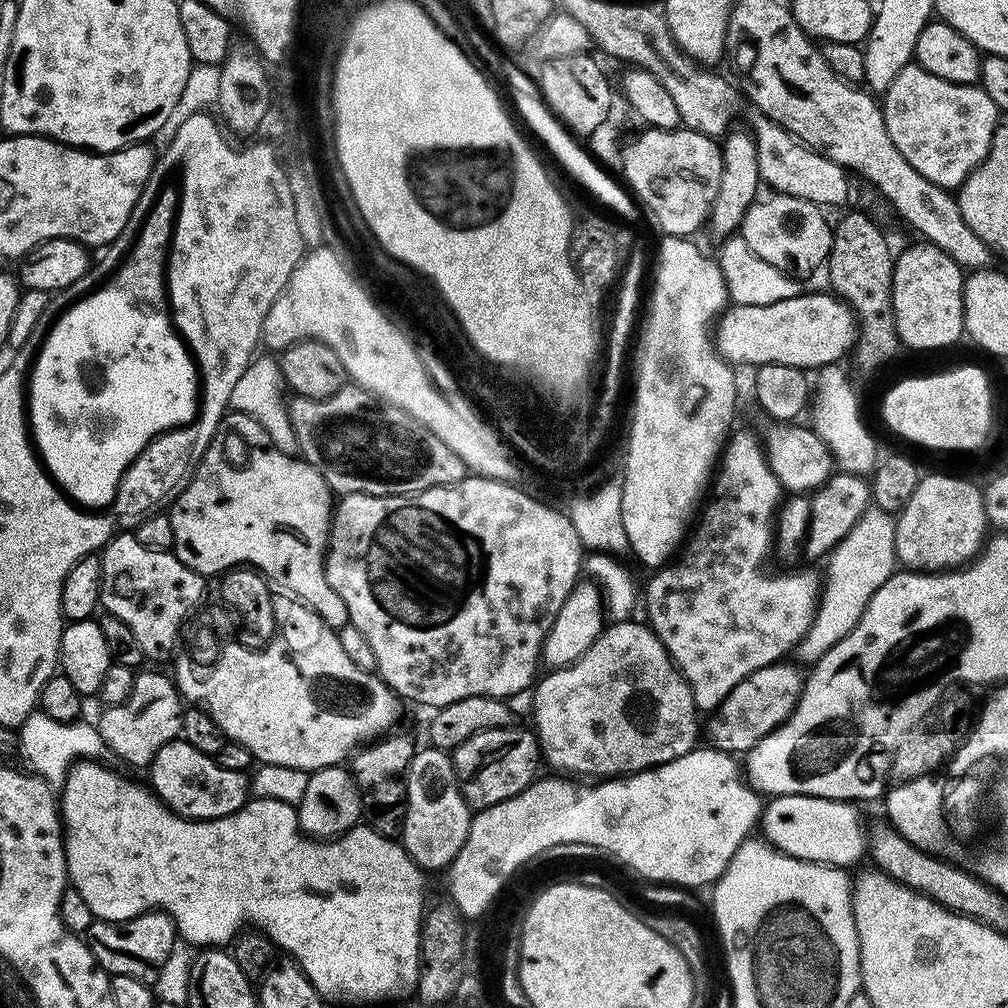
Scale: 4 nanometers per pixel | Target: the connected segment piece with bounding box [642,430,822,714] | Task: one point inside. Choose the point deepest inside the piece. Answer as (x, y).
(718, 616)

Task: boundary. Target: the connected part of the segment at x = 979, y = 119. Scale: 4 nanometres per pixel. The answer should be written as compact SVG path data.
M915 62L907 64L898 78L890 82L890 86L882 94L882 107L890 142L898 146L898 154L902 154L902 158L906 158L906 162L910 162L910 166L914 166L914 170L922 174L922 178L934 182L939 188L949 190L959 189L968 175L984 161L992 145L996 125L1002 119L994 98L990 98L990 94L979 83L946 82L946 78L930 74Z

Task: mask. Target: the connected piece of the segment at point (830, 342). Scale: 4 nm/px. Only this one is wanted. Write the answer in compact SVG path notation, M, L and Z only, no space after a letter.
M831 291L807 292L769 305L733 303L725 308L714 325L717 352L733 366L781 364L819 370L827 364L840 364L843 356L855 349L858 335L856 316Z

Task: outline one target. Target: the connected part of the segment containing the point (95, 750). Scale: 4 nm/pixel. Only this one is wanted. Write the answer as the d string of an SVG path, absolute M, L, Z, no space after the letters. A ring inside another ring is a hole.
M33 716L18 730L18 744L21 753L24 752L31 763L31 769L56 788L63 785L72 765L82 759L95 759L107 764L115 761L113 752L106 746L95 723L88 723L82 718L64 723L45 716Z

